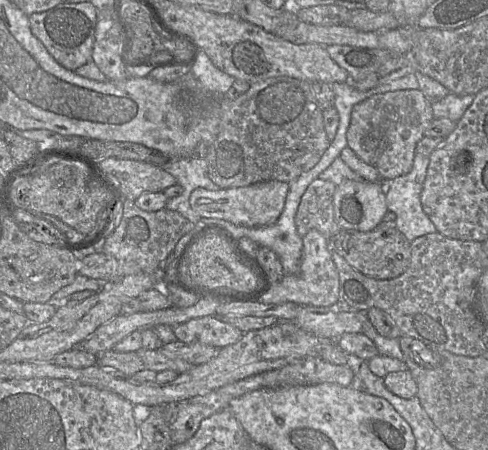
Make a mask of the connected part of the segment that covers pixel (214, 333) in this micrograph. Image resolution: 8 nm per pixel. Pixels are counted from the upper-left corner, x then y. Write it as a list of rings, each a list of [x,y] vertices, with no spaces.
[[[214,316],[191,319],[172,327],[177,341],[184,343],[201,343],[223,348],[236,343],[243,332]]]

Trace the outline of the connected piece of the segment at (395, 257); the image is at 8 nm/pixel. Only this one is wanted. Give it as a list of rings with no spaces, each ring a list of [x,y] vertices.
[[[382,221],[371,231],[339,230],[329,239],[329,247],[362,274],[378,279],[392,279],[401,275],[409,266],[410,243],[396,228],[395,222]]]

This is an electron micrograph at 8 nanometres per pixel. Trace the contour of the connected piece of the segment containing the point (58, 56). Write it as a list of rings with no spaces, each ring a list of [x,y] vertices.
[[[63,1],[48,11],[31,14],[28,18],[32,34],[59,65],[74,72],[91,61],[97,23],[97,11],[92,2]]]

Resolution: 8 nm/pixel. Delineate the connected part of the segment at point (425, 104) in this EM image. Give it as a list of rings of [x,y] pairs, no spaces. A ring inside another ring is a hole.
[[[419,89],[375,94],[353,107],[346,134],[347,147],[361,161],[374,167],[381,180],[391,180],[411,171],[416,145],[433,119],[432,104]]]

